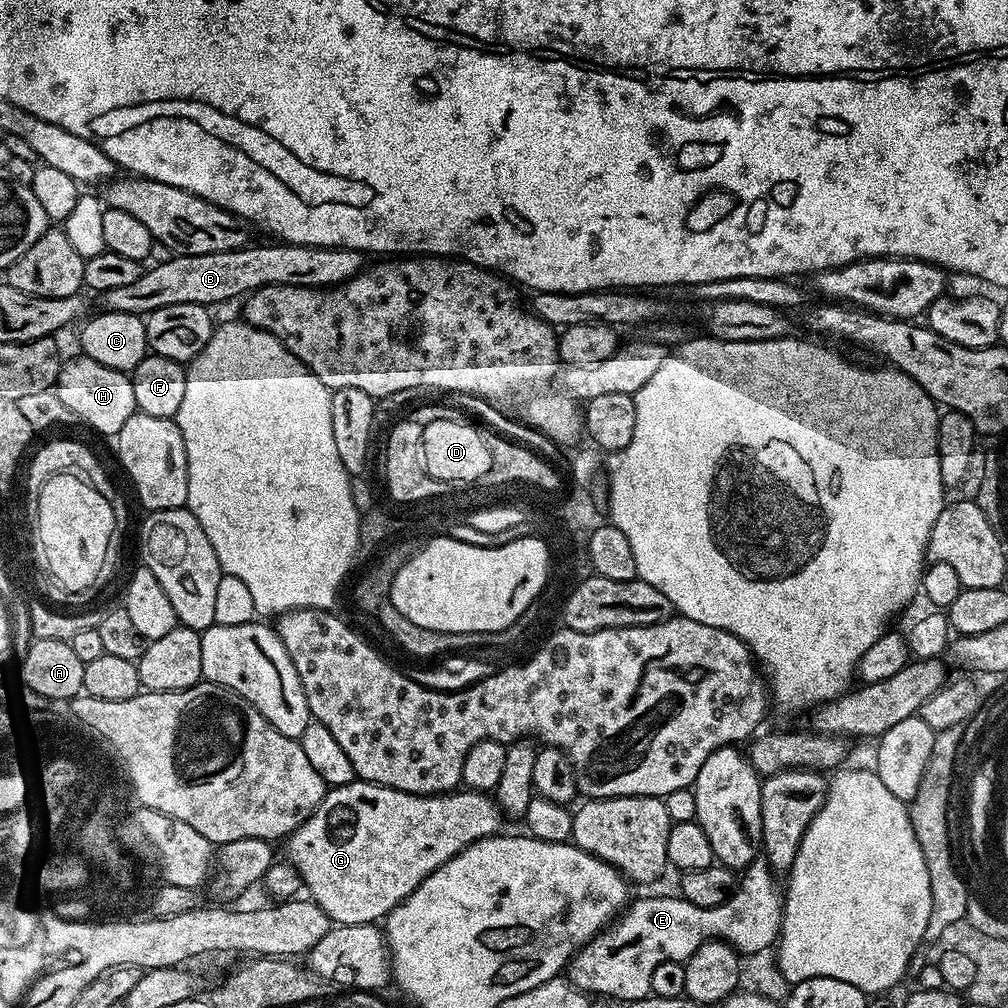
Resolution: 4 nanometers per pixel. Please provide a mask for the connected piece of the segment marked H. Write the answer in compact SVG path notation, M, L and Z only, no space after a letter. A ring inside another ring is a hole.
M80 354L77 357L77 360L65 359L61 363L55 394L63 406L75 414L77 421L85 420L94 431L108 438L115 437L122 426L126 426L126 418L137 411L131 379L118 370L110 370L110 366L102 366L102 362L94 362L89 356Z

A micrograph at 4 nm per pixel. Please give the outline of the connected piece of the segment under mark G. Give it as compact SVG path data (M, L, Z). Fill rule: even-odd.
M359 778L325 791L322 802L287 837L286 860L297 868L307 895L333 925L376 924L383 921L434 870L457 856L466 846L501 831L500 805L491 795L471 790L419 796L402 790L371 784Z

